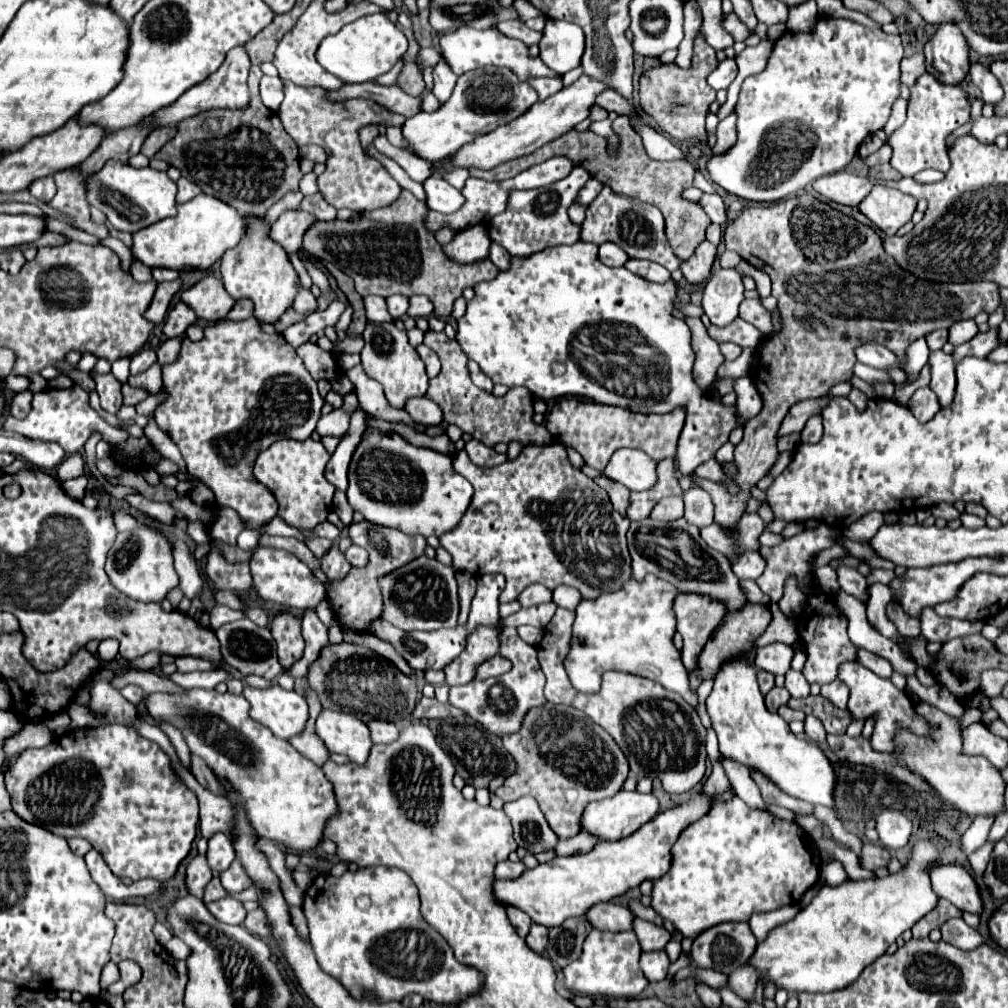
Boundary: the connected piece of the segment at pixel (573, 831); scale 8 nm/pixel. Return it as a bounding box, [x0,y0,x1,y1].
[494,702,628,838]

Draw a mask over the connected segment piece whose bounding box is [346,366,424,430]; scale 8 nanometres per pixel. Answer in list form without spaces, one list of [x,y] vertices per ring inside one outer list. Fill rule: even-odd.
[[[354,366],[354,368],[348,370],[346,374],[348,374],[350,382],[354,384],[354,390],[356,390],[356,396],[358,396],[358,400],[360,400],[360,406],[362,406],[366,412],[370,412],[370,414],[374,414],[374,416],[378,416],[378,418],[382,418],[382,420],[388,420],[388,422],[404,420],[406,424],[414,426],[416,430],[424,430],[424,426],[414,424],[404,410],[390,406],[390,402],[388,402],[386,396],[384,396],[382,386],[380,386],[376,380],[372,380],[372,378],[362,370],[362,366]]]

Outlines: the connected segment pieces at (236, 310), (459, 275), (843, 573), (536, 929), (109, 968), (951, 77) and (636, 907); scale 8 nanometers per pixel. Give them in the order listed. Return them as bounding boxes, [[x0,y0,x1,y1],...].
[[226,298,254,320],[304,190,498,316],[838,568,868,602],[526,924,548,954],[100,961,118,990],[924,24,968,84],[630,898,662,924]]

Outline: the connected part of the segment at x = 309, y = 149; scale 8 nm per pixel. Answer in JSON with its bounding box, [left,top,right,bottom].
[300,146,326,162]

